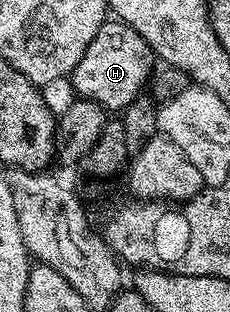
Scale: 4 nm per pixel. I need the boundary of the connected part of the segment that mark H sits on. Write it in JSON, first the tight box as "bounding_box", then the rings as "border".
{"bounding_box":[69,21,153,112],"border":[[[108,21],[97,29],[97,37],[89,41],[89,49],[77,61],[69,76],[78,98],[91,99],[108,112],[122,112],[138,95],[144,94],[153,74],[151,46],[128,23]]]}

